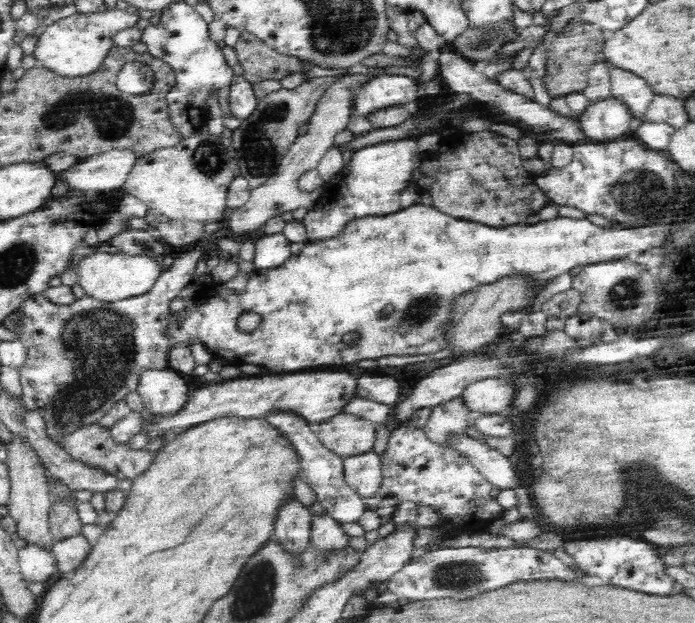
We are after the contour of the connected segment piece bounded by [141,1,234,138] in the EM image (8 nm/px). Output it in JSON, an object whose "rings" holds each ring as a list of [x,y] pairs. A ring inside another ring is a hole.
{"rings":[[[183,1],[170,4],[161,12],[161,20],[143,29],[142,42],[147,44],[147,51],[154,57],[167,62],[176,71],[176,85],[166,94],[170,109],[173,110],[175,126],[186,138],[206,129],[210,118],[206,99],[212,89],[228,87],[232,84],[233,70],[226,65],[222,49],[208,37],[207,24],[192,6]]]}

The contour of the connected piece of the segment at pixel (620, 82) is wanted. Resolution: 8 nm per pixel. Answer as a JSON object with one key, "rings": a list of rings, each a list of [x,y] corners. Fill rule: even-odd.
{"rings":[[[610,62],[605,63],[605,71],[610,78],[610,93],[613,98],[627,104],[629,112],[641,119],[652,100],[652,88],[638,74],[624,70]]]}

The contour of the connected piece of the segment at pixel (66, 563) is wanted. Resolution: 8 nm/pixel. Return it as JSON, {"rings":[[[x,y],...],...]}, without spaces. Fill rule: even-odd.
{"rings":[[[81,532],[62,540],[54,541],[52,550],[56,553],[59,573],[65,575],[68,572],[72,572],[74,568],[83,562],[92,545],[93,543],[90,543],[88,538]]]}

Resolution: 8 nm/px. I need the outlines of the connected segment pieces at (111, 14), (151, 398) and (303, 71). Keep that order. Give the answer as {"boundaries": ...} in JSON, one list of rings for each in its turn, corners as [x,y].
{"boundaries":[[[[128,4],[127,8],[122,10],[114,7],[106,14],[92,14],[92,16],[76,12],[45,25],[39,33],[32,54],[44,68],[60,76],[68,78],[86,76],[102,64],[106,53],[112,48],[112,36],[119,30],[136,26],[141,18],[140,7],[134,4]]],[[[146,368],[139,374],[137,392],[148,412],[173,413],[183,405],[188,386],[175,370]]],[[[240,31],[233,48],[238,66],[242,68],[242,76],[250,85],[267,81],[281,84],[292,74],[299,74],[305,81],[317,80],[316,76],[310,76],[312,68],[316,68],[314,63],[276,52],[254,33]]]]}

